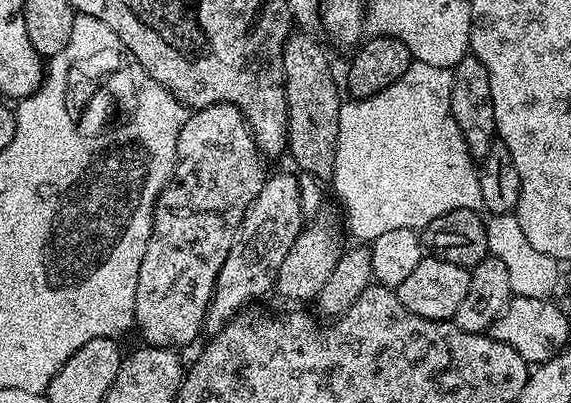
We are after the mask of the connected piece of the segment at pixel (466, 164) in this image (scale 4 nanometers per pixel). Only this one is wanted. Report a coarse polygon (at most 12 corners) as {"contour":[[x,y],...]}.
{"contour":[[451,70],[343,100],[332,186],[359,242],[483,208]]}

